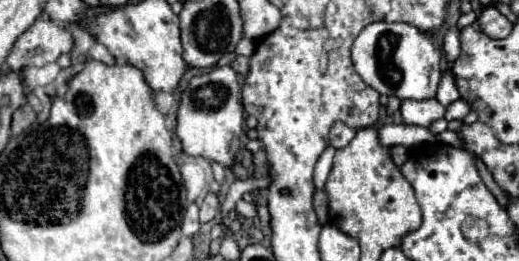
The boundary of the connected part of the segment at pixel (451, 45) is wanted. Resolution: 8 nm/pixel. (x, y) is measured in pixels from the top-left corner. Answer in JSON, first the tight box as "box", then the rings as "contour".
{"box":[443,28,461,62],"contour":[[[449,28],[449,32],[445,34],[445,38],[443,38],[443,52],[445,52],[449,62],[453,62],[459,56],[461,44],[459,44],[459,32],[457,32],[457,28]]]}

